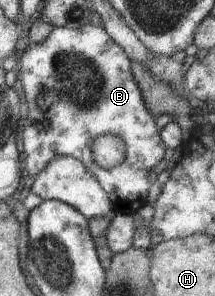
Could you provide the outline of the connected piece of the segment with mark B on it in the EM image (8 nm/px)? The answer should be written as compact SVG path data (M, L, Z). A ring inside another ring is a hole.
M87 24L76 30L56 27L42 42L32 42L19 60L20 69L17 74L28 104L25 127L22 130L23 157L21 162L25 175L35 177L43 172L48 167L48 163L57 156L73 156L82 161L83 165L86 165L87 169L100 181L117 211L132 216L139 213L139 209L145 207L147 203L149 175L167 155L167 147L162 140L157 117L148 108L144 94L136 82L132 70L133 61L128 53L103 26ZM43 90L55 90L59 94L58 102L47 111L43 111L36 100ZM108 133L121 136L127 146L125 161L112 170L102 168L95 161L92 152L95 139Z

